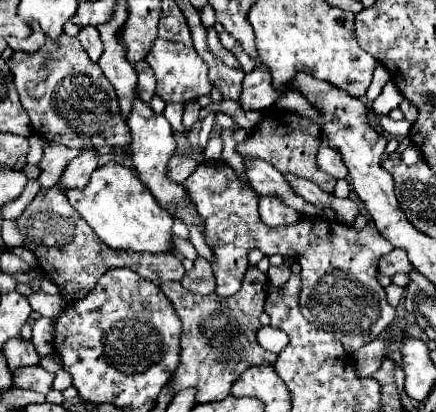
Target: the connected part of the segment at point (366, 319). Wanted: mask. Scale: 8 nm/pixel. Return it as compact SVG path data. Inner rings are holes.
M221 160L201 162L183 186L191 192L205 220L205 242L213 252L211 268L217 282L217 296L225 298L235 294L247 268L247 252L259 248L265 256L281 254L301 264L305 282L305 290L301 290L303 316L317 328L335 334L349 354L373 342L393 322L395 308L389 306L385 290L377 282L377 260L393 250L393 246L379 236L373 220L367 220L363 228L355 228L337 220L319 218L319 234L281 234L281 230L277 232L277 228L261 222L257 192L239 180L237 172Z

